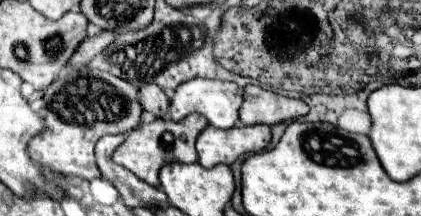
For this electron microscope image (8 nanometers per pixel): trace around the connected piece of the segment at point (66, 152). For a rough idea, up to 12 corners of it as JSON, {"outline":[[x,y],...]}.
{"outline":[[100,70],[44,92],[32,160],[100,176],[94,144],[140,124],[138,88]]}

